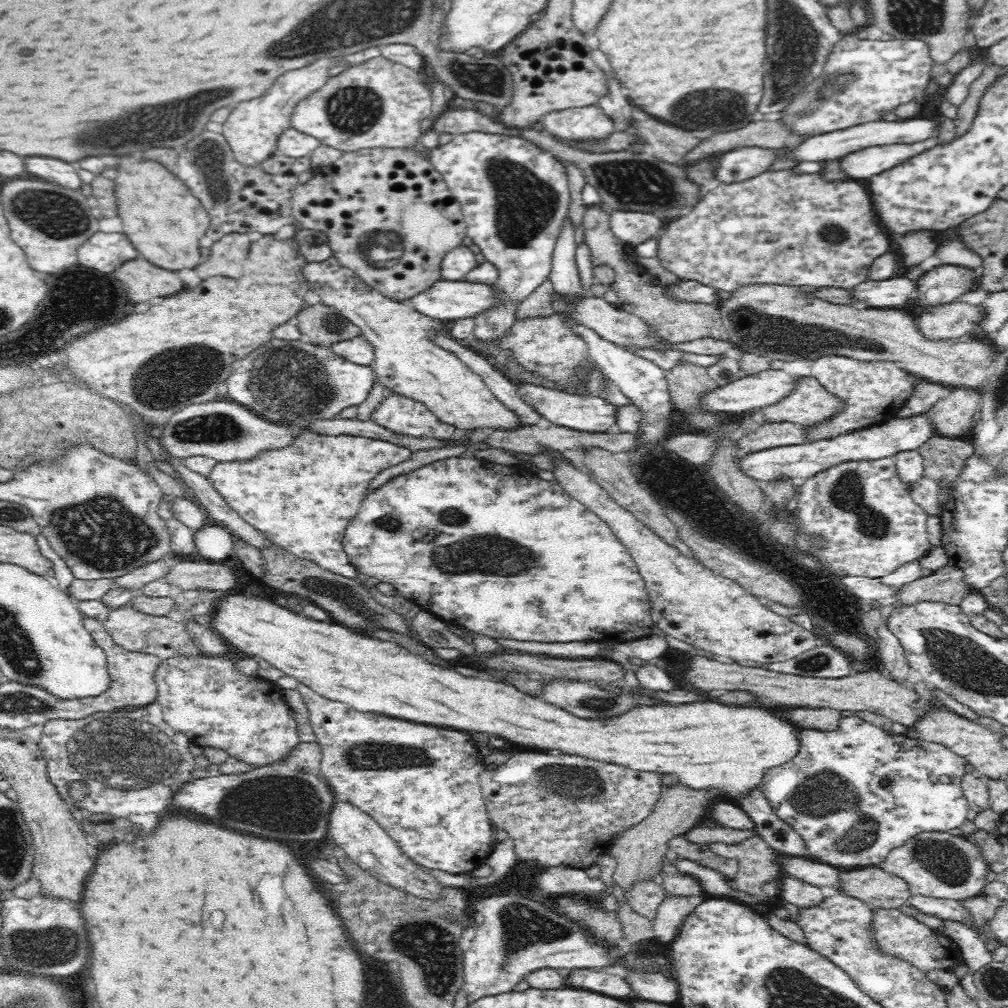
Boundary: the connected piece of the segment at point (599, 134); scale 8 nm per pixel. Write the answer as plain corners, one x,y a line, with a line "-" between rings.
597,104
547,112
539,118
544,128
561,142
601,139
616,131
609,116

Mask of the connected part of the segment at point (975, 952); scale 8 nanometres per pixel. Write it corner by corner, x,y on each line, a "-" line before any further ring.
944,920
944,933
959,947
964,963
971,972
980,970
991,961
985,944
977,936
977,932
951,920

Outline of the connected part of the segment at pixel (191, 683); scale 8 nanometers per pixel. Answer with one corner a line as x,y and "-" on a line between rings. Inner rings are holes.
174,656
161,661
161,668
155,673
158,688
157,703
163,708
164,720
177,731
184,732
189,742
210,750
224,750
227,756
259,767
277,761
291,751
298,743
298,733
289,708
280,692
270,694
270,684
248,684
250,678
238,674
228,658
196,656

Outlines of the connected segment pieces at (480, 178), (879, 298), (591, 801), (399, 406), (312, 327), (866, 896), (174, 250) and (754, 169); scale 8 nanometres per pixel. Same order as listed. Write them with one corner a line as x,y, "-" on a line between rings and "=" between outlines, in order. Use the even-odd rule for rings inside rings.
467,132
453,135
448,144
442,144
429,151
433,167
443,176
448,191
460,205
464,216
466,236
480,247
486,261
498,268
499,276
494,286
499,289
503,303
496,308
474,317
474,338
479,353
483,354
496,369
502,369
504,350
502,340
516,322
513,312
517,304
547,279
552,268
552,252
561,222
568,216
571,201
566,168
558,157
542,150
521,136
=
890,278
880,282
866,282
860,288
848,289
858,302
864,302
866,307
899,308
908,304
908,300
917,295
918,286
910,278
=
518,752
493,772
482,770
478,780
492,826
512,837
518,859
538,861
547,867
564,865
582,869
595,864
599,855
607,854
616,832
624,832
651,816
664,789
658,772
640,772
587,756
540,752
=
392,390
373,408
369,418
396,434
417,439
448,441
457,433
455,426
438,419
424,403
=
322,302
300,310
296,317
299,320
297,327
302,334
307,336
306,342
310,344
330,348
333,344
361,336
360,329
354,326
351,320
344,318
338,310
334,310
334,308
324,305
=
875,865
840,872
842,894
870,902
878,908
897,908
911,897
908,883
=
124,158
118,170
114,172
115,193
118,211
124,222
124,235
133,244
137,255
154,266
160,266
164,270
180,272
184,268
196,268
202,264
200,260
200,245
202,238
209,230
211,221
206,211
200,207
200,201
192,196
188,187
178,180
174,173
168,172
156,162
136,162
132,158
=
749,146
732,149
718,155
719,167
716,168
718,183
740,182
758,176
774,164
777,149

